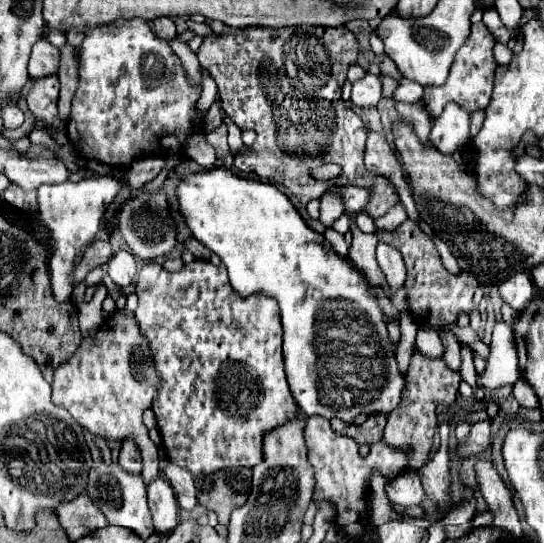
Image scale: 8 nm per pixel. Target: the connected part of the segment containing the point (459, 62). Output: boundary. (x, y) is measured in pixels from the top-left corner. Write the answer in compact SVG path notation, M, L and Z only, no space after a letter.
M476 23L472 25L472 33L468 37L468 41L460 47L460 53L456 55L456 61L450 69L450 77L444 85L440 87L426 87L428 89L428 113L432 117L440 115L440 109L444 109L444 105L448 101L458 103L460 107L468 109L470 113L476 109L486 109L490 95L492 95L492 83L494 83L494 69L498 67L496 59L494 59L493 47L496 40L490 29L484 23Z

